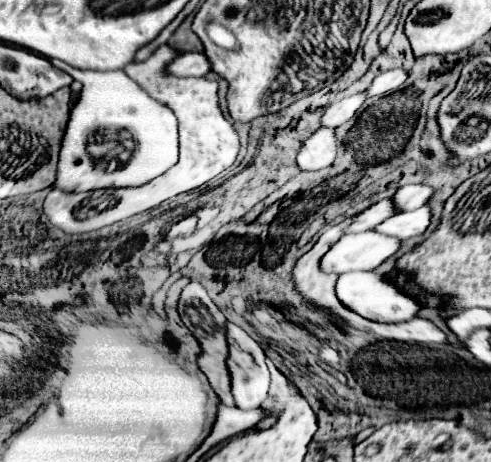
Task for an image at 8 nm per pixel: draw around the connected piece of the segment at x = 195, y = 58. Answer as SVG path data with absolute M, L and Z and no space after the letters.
M181 52L177 58L169 62L169 74L177 76L205 76L211 70L205 54L199 52Z

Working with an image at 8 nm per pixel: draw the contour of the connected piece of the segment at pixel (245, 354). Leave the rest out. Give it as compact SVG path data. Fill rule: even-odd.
M227 322L227 344L229 344L227 368L231 374L231 394L235 406L241 410L259 408L261 402L267 398L267 390L269 390L269 370L265 364L265 354L261 346L245 330L241 330L231 322Z

